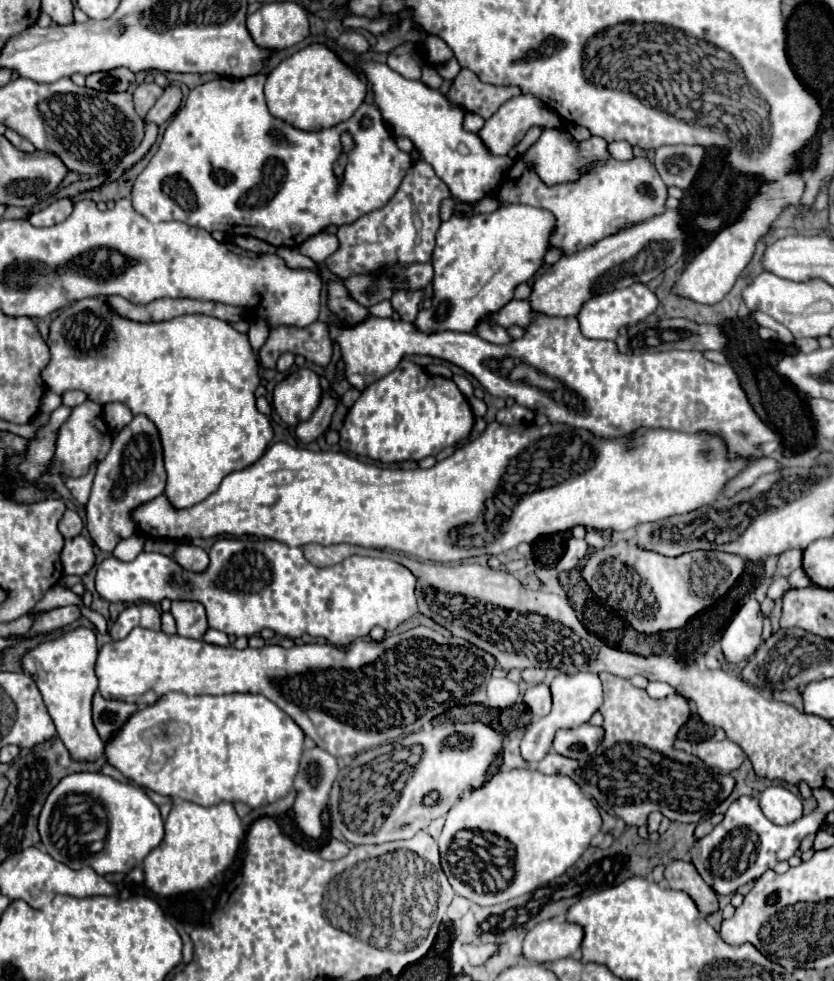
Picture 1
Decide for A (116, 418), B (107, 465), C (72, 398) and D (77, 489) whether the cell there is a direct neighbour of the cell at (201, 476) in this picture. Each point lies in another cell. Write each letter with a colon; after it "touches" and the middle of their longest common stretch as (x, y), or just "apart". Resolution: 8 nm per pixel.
A: touches (123, 404)
B: touches (161, 446)
C: touches (79, 390)
D: apart

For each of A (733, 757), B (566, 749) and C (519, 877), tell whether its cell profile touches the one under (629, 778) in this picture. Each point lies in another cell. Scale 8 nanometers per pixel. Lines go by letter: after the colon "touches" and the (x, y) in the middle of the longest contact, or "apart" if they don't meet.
A: touches (711, 766)
B: touches (584, 758)
C: touches (571, 780)

